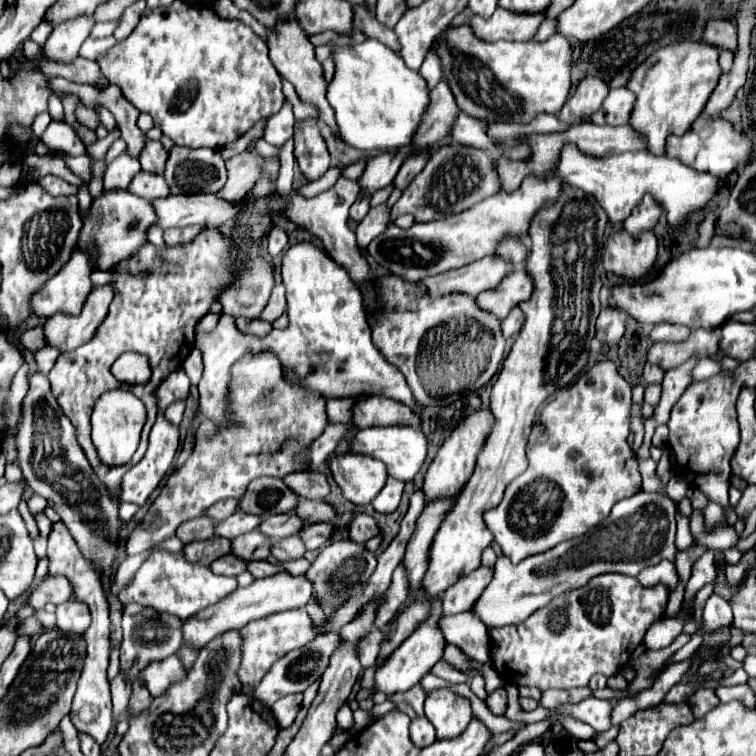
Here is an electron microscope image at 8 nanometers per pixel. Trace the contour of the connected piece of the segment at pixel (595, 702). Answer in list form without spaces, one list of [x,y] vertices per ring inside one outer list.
[[[588,697],[576,705],[562,705],[558,709],[558,713],[568,713],[568,715],[588,723],[596,731],[608,731],[610,719],[612,719],[612,705],[602,701],[602,699]]]

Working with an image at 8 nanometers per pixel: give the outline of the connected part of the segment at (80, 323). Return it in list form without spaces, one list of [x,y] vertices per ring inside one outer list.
[[[112,285],[94,287],[78,317],[68,313],[52,315],[44,325],[48,345],[58,345],[62,351],[68,351],[92,341],[98,327],[106,321],[114,297],[116,289]]]

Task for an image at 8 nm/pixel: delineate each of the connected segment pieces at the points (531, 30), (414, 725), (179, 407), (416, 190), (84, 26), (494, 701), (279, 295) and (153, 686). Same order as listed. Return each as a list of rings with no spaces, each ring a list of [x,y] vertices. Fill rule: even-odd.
[[[498,7],[490,19],[472,17],[470,25],[474,25],[474,33],[478,33],[478,37],[482,37],[484,41],[532,41],[544,19],[546,11],[522,15]]]
[[[416,717],[410,723],[410,739],[416,747],[428,747],[436,741],[434,727],[430,725],[430,721],[426,717]]]
[[[174,401],[174,403],[172,403],[172,405],[168,407],[168,409],[166,409],[166,417],[168,417],[168,419],[170,419],[172,423],[176,423],[176,425],[178,425],[180,421],[182,421],[182,413],[184,413],[184,403],[186,403],[186,401],[178,401],[178,403]]]
[[[442,145],[436,153],[432,153],[426,167],[412,179],[402,197],[392,205],[390,223],[394,223],[394,219],[404,213],[414,215],[414,219],[422,223],[456,215],[470,209],[474,203],[498,193],[500,189],[502,183],[496,163],[484,151],[466,145]]]
[[[82,13],[74,19],[62,21],[54,27],[52,35],[44,43],[44,55],[58,61],[72,61],[78,55],[80,45],[90,37],[96,25],[94,15]]]
[[[500,687],[494,695],[490,695],[490,697],[486,699],[486,705],[488,705],[488,709],[490,709],[494,715],[502,715],[502,713],[506,711],[506,707],[508,707],[506,689],[504,689],[504,687]]]
[[[282,283],[274,285],[270,301],[268,301],[266,309],[260,313],[260,317],[270,321],[270,323],[274,323],[286,311],[286,307],[288,307],[288,303],[286,303],[286,289],[284,289],[284,285]]]
[[[168,657],[166,661],[158,661],[150,665],[146,671],[142,671],[142,679],[146,679],[148,691],[152,697],[164,695],[174,683],[180,683],[186,679],[186,671],[182,669],[178,657]]]

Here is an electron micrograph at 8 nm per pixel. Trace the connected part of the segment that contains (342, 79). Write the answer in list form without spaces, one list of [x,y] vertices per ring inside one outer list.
[[[366,39],[360,45],[332,47],[332,61],[336,71],[328,85],[326,99],[336,113],[342,141],[362,151],[408,145],[428,105],[428,91],[422,75],[408,69],[396,51],[376,39]]]

